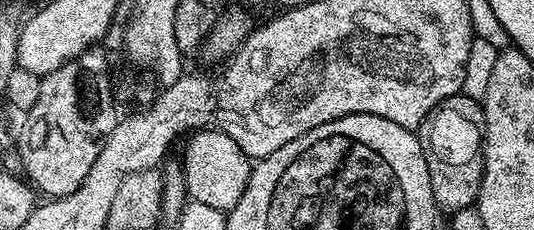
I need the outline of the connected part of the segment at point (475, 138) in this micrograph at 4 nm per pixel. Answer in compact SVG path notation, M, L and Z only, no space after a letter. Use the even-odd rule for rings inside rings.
M463 93L446 97L420 122L418 138L422 145L422 153L426 157L426 165L430 169L430 185L434 193L434 201L441 212L461 211L475 204L480 192L480 182L484 172L484 108L481 100L471 99Z

